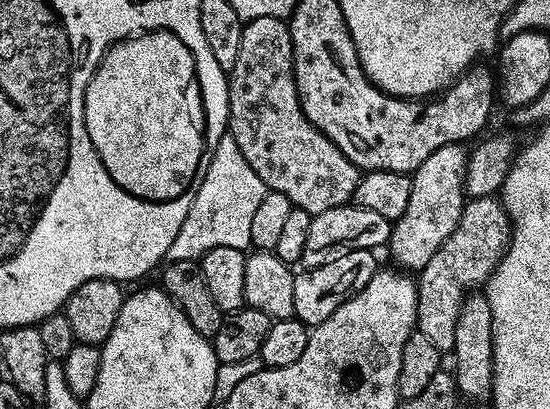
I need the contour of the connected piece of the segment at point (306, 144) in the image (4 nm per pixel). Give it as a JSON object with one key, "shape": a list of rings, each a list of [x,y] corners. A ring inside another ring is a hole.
{"shape":[[[261,17],[246,23],[242,30],[245,48],[239,46],[238,61],[229,76],[229,118],[228,135],[247,158],[251,170],[263,178],[269,192],[278,192],[286,196],[294,208],[302,208],[308,212],[328,209],[341,197],[352,197],[361,181],[362,169],[356,168],[349,157],[344,156],[326,136],[318,132],[305,119],[301,105],[293,109],[293,116],[285,116],[285,112],[277,112],[277,100],[273,100],[273,108],[269,108],[269,100],[265,100],[265,92],[261,92],[261,84],[273,84],[273,72],[287,72],[291,66],[293,55],[293,36],[288,23],[273,17]]]}

